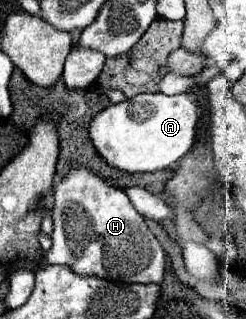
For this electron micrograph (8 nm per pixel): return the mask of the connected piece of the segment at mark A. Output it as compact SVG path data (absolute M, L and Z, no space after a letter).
M141 93L119 105L109 105L97 113L89 125L89 137L97 153L111 165L129 173L167 169L185 157L197 133L199 105L191 93L163 95Z

